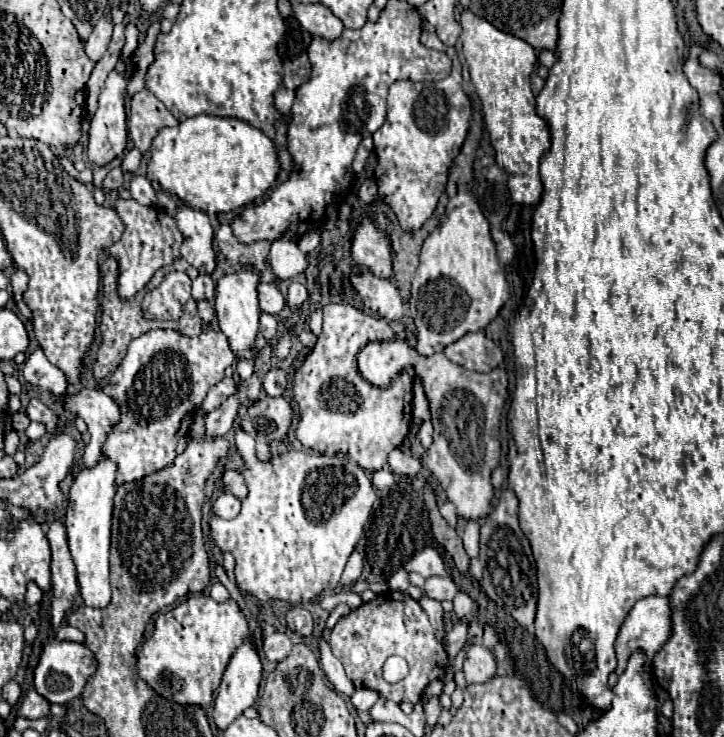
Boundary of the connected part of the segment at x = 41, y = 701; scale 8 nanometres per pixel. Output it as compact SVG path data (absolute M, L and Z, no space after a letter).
M34 689L26 693L18 711L18 715L24 719L40 719L40 717L48 717L48 713L50 713L50 703L42 695L38 695Z

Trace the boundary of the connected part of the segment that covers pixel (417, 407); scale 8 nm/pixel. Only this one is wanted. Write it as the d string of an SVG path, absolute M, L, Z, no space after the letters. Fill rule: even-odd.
M416 377L414 379L414 399L412 399L412 415L420 421L430 421L430 403L428 403L428 397L424 393L424 387L422 387L422 379Z

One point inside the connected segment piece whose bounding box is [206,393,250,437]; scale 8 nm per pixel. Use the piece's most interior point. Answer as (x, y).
(218, 422)

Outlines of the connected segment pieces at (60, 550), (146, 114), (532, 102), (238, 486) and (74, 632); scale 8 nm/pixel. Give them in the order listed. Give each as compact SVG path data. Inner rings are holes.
M54 519L50 523L48 541L52 549L52 597L51 624L58 628L66 613L74 607L74 599L78 595L78 581L76 581L76 567L72 561L72 553L68 549L66 527L62 521Z
M147 88L134 94L130 101L130 115L128 115L128 131L136 145L136 149L148 157L150 145L160 129L178 125L178 119L162 105L160 99Z
M470 11L462 13L460 25L460 41L470 67L470 79L482 101L484 123L490 133L492 147L496 149L496 163L508 173L510 197L520 205L538 205L544 193L538 165L542 155L550 149L550 129L536 113L536 97L530 89L530 73L536 63L536 53L526 41L498 31Z
M226 471L222 477L222 483L224 483L224 489L234 493L238 499L246 497L246 485L244 485L242 475L238 471Z
M64 623L64 625L58 629L56 637L58 637L58 639L66 639L66 641L78 641L78 643L84 641L84 633L78 631L76 627L70 627L68 623Z

